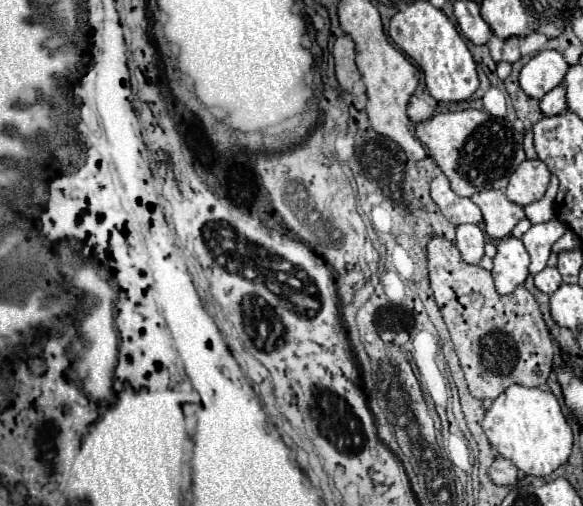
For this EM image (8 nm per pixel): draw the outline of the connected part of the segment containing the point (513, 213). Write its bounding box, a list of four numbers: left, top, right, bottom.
[471,189,525,239]

